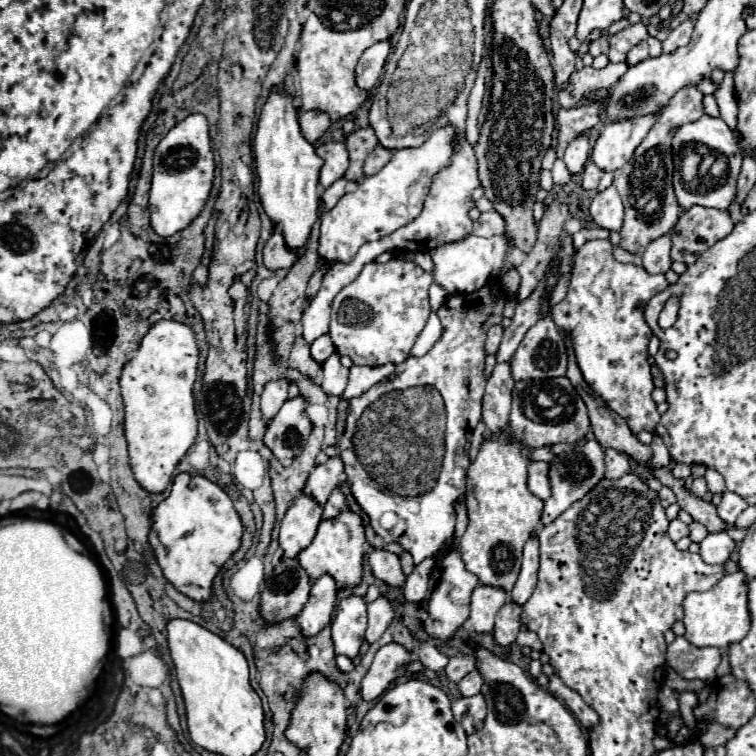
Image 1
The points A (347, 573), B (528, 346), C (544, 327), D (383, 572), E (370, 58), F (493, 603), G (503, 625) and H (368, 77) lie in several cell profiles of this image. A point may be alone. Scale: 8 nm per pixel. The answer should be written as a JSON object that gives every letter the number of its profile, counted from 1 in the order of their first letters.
{"A":1,"B":2,"C":2,"D":3,"E":4,"F":5,"G":6,"H":4}

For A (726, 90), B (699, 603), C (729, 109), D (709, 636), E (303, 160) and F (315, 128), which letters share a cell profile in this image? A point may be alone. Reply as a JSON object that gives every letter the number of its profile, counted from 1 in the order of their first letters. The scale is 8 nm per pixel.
{"A":1,"B":2,"C":1,"D":2,"E":3,"F":4}

